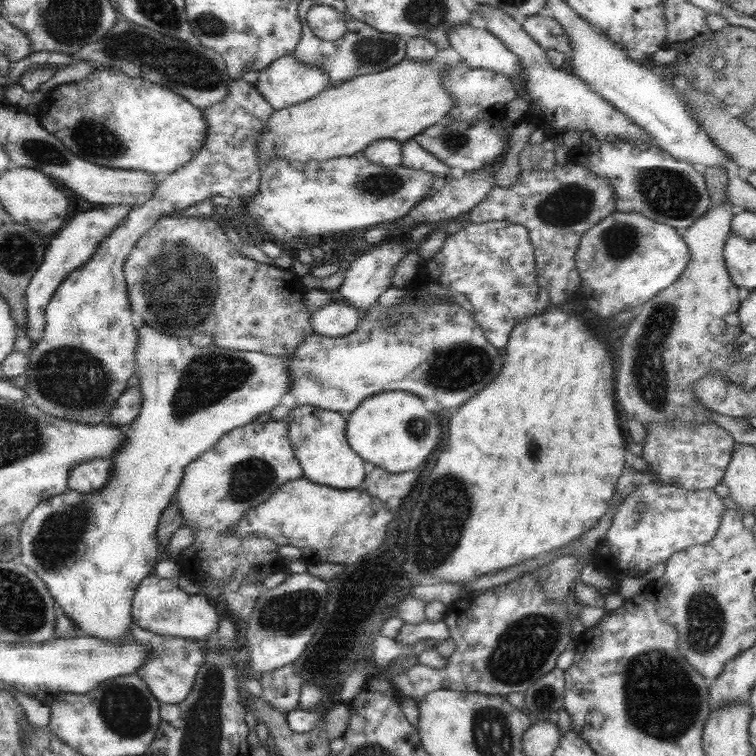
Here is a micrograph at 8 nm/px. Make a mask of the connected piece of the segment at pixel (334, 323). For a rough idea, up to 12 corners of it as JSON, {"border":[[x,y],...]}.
{"border":[[339,299],[310,314],[314,333],[356,330],[362,311]]}

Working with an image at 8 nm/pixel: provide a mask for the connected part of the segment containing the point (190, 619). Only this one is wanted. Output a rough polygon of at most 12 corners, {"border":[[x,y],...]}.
{"border":[[146,576],[133,624],[159,636],[208,640],[221,614],[204,594]]}

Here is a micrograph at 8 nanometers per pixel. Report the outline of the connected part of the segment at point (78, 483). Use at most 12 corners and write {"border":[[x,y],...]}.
{"border":[[110,458],[82,461],[70,469],[72,492],[100,489],[110,475]]}

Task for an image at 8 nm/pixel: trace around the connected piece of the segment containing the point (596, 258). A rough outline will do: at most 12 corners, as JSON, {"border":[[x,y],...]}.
{"border":[[615,211],[582,234],[575,295],[613,318],[677,282],[674,227]]}

